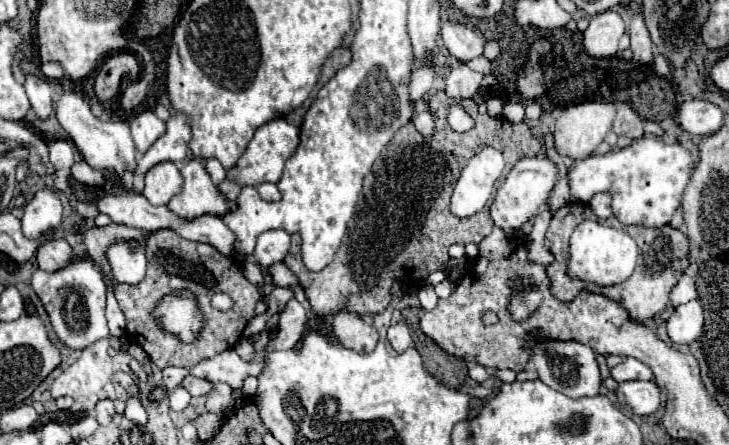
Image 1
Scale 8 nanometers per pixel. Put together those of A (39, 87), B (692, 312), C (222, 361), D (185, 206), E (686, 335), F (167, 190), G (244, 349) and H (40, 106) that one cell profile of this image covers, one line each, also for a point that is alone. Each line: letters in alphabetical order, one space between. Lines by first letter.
A H
B E
C
D
F
G

